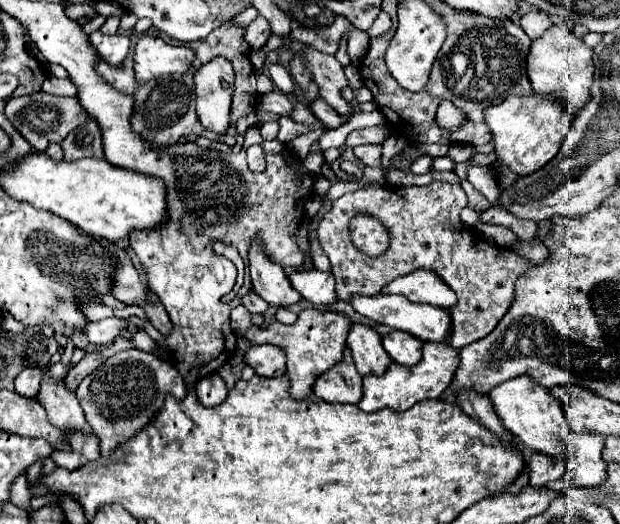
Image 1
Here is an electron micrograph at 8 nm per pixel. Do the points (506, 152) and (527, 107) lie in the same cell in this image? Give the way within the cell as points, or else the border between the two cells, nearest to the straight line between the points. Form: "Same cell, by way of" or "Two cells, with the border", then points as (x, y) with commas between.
Same cell, by way of (515, 130)

